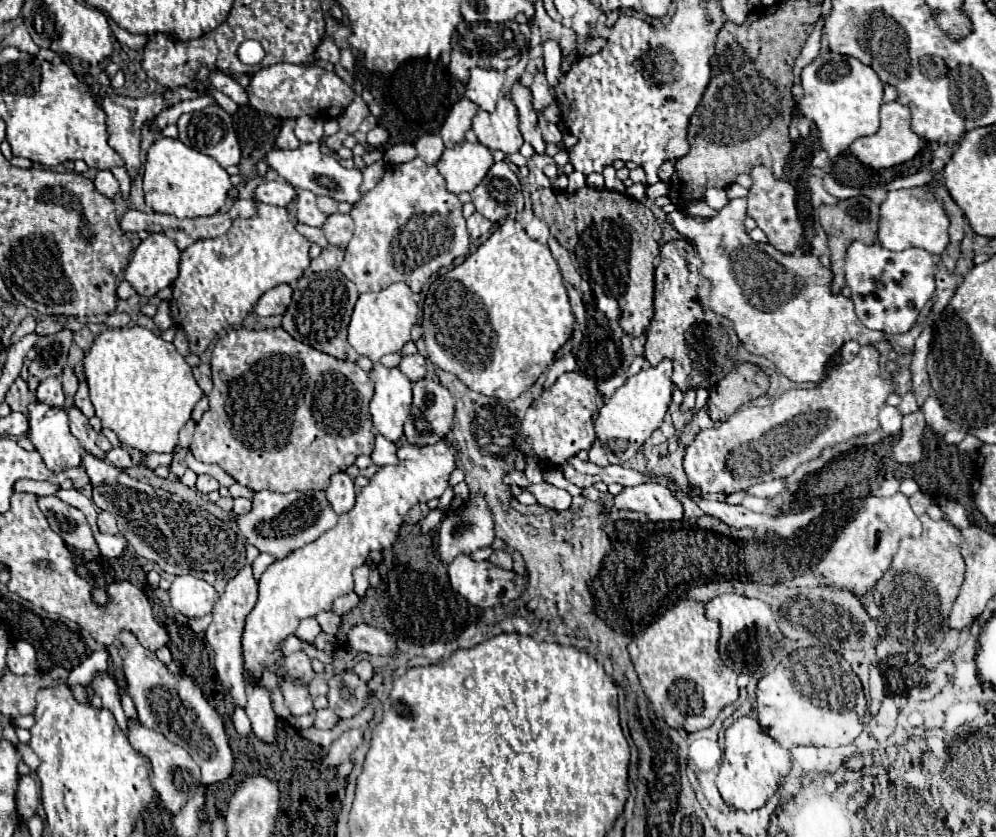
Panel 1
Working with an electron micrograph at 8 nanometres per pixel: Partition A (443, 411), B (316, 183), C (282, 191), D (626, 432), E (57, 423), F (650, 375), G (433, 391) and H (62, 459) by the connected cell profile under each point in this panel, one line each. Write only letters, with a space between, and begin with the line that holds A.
A G
B
C
D F
E H

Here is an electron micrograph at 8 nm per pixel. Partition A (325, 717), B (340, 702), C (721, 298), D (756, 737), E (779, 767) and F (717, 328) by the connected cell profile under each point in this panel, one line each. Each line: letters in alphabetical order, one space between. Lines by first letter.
A
B
C
D E
F

